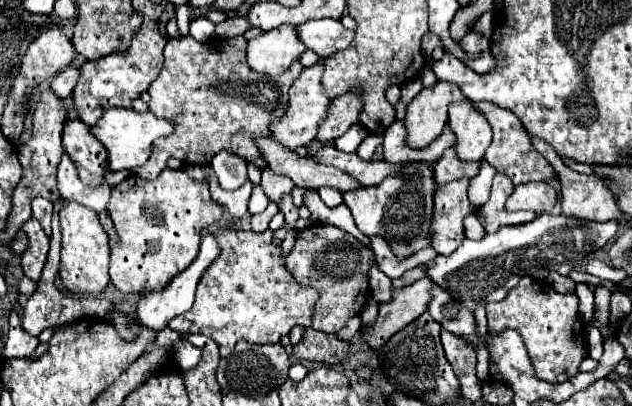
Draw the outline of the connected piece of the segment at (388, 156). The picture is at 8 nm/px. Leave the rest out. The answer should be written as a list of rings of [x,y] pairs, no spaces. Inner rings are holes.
[[[393,123],[383,135],[383,159],[389,163],[405,163],[405,161],[427,161],[435,163],[447,147],[455,143],[455,133],[447,125],[445,131],[425,149],[411,149],[407,145],[407,129],[401,123]]]

